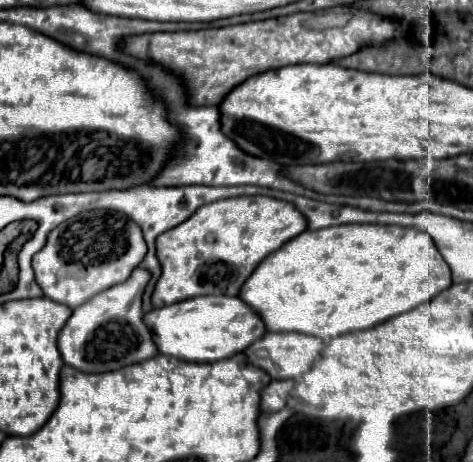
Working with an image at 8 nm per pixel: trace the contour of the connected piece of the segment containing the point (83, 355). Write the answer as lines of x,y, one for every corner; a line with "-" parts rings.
136,268
126,282
116,284
104,290
102,294
96,294
82,306
78,306
58,336
58,350
62,354
64,364
80,372
108,372
156,356
158,350
142,320
142,292
148,280
150,280
148,270

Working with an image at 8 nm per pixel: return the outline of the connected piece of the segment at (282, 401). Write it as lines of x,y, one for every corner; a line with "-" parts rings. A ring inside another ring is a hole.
272,380
262,392
260,392
260,410
262,412
276,412
286,406
288,392
292,390
292,380

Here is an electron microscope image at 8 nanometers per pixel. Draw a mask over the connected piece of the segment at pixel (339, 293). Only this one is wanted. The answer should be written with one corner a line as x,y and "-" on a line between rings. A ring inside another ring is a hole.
348,224
304,230
264,258
238,296
260,314
268,332
300,332
330,340
408,312
450,284
450,268
428,232

